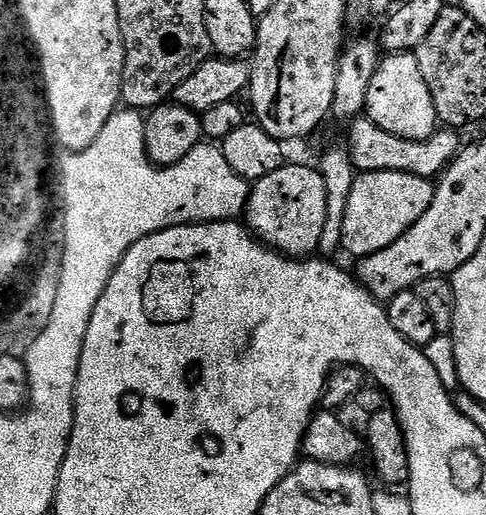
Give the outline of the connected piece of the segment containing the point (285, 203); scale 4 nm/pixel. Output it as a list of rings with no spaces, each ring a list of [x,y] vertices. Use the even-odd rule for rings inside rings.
[[[288,162],[251,185],[246,224],[267,247],[292,258],[311,257],[317,251],[325,223],[326,187],[322,173],[315,167]]]

